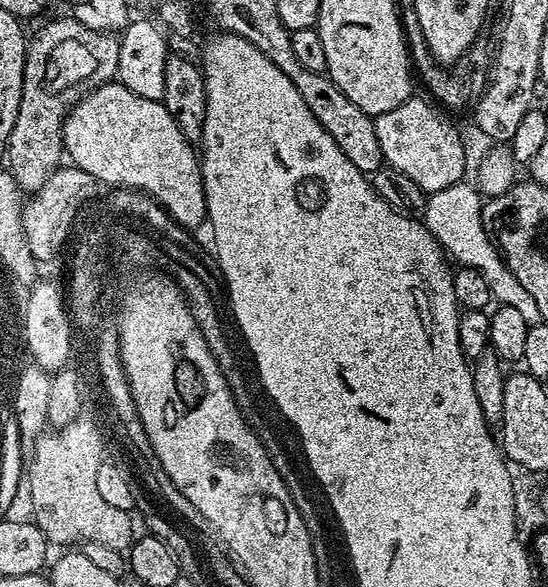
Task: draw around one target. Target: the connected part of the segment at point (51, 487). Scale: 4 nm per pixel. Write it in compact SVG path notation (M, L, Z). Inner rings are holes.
M77 418L71 420L65 428L45 431L36 441L36 448L30 453L32 465L29 463L26 468L26 490L28 486L28 496L32 499L31 519L42 530L49 545L76 546L81 542L102 542L102 546L110 546L114 550L124 552L134 539L134 516L132 512L118 510L102 499L102 493L98 490L98 466L105 455L104 440L100 437L99 426L92 420L84 419Z

